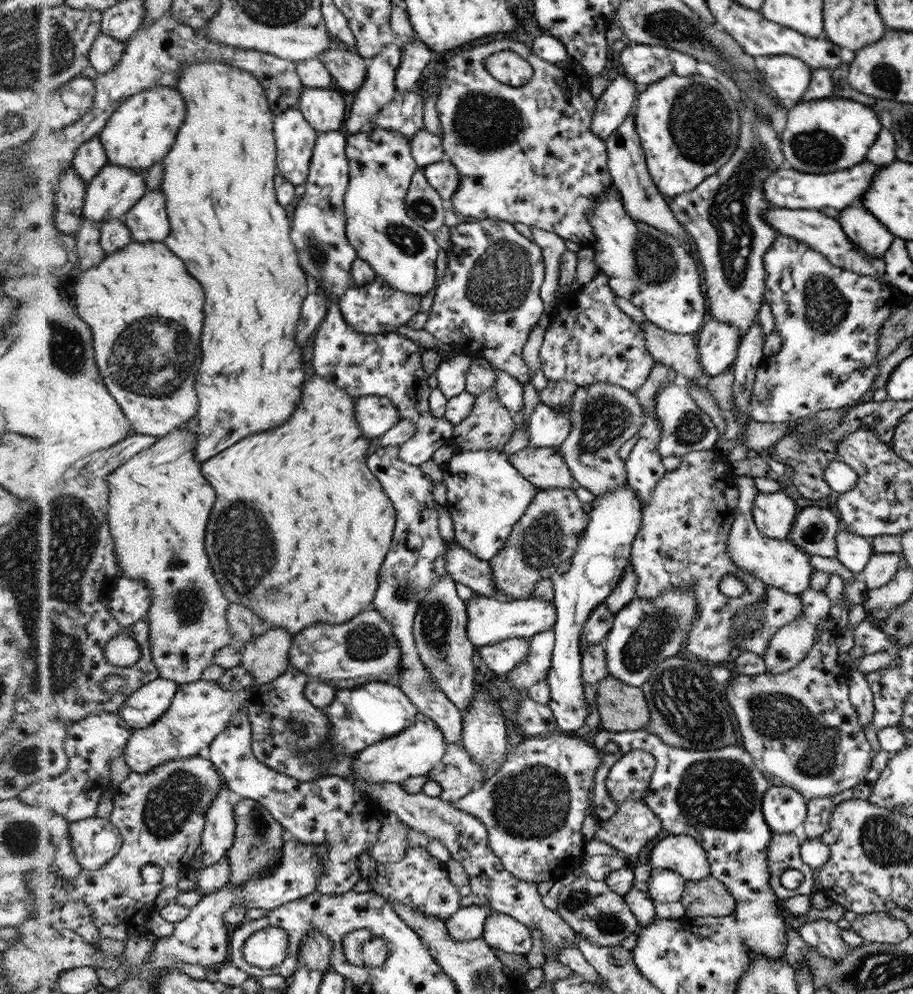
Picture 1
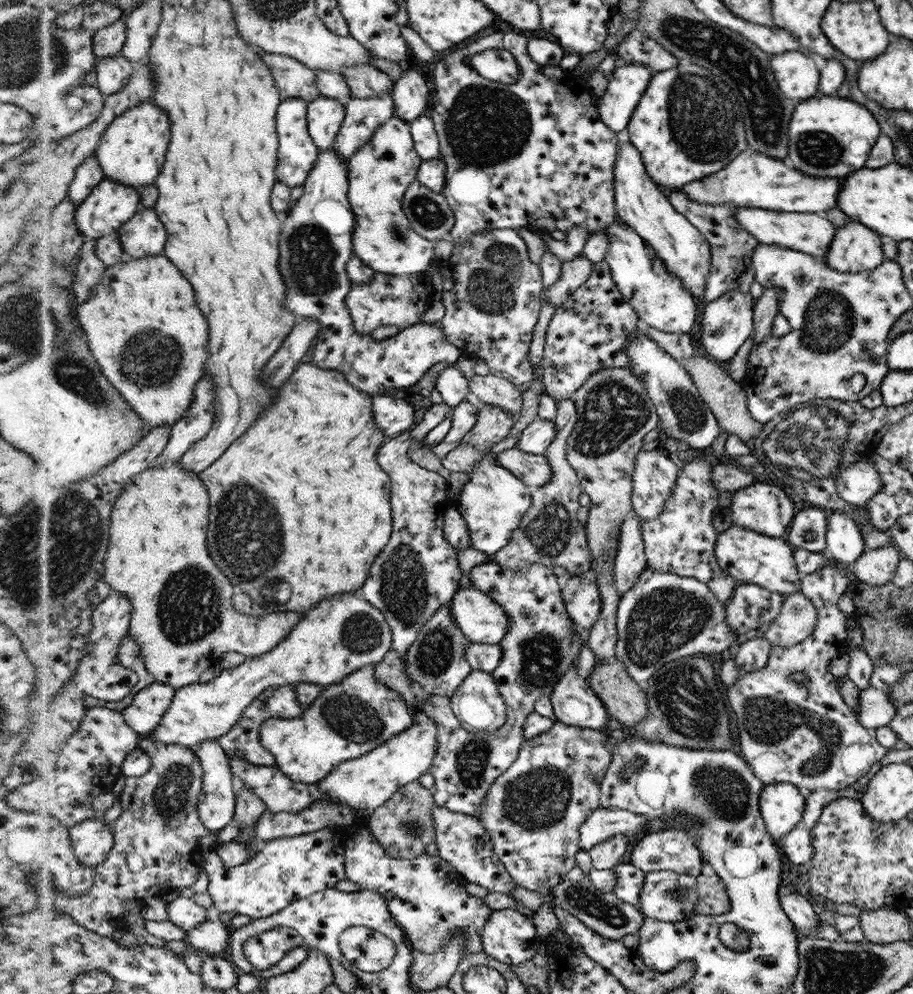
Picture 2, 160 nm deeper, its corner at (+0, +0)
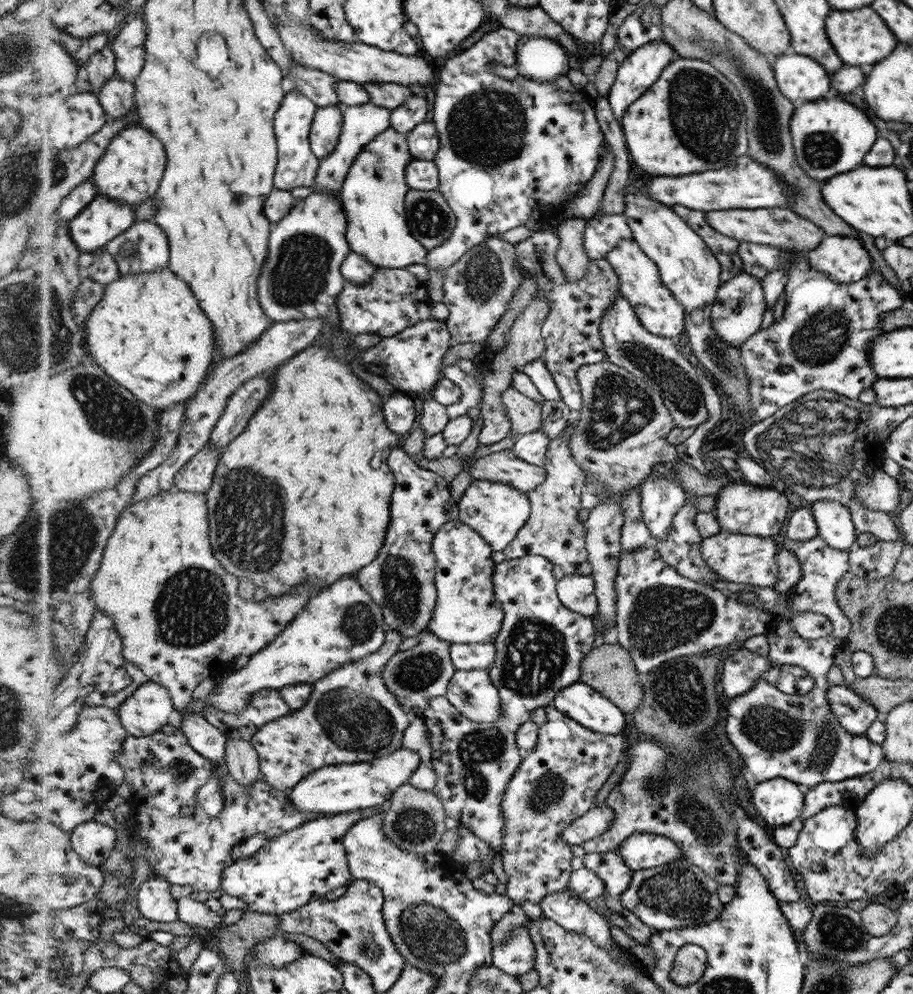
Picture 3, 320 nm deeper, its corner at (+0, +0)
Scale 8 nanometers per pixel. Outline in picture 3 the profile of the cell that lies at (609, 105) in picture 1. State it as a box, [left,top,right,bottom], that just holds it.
[607,38,675,122]

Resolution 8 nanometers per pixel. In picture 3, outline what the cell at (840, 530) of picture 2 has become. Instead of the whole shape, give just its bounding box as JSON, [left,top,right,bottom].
[809,500,857,553]

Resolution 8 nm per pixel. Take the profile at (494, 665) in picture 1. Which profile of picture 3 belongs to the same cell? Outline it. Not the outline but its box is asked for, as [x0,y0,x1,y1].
[451,643,495,670]

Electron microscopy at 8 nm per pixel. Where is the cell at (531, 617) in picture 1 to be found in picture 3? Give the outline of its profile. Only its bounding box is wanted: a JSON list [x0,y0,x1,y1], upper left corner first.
[432,520,503,644]

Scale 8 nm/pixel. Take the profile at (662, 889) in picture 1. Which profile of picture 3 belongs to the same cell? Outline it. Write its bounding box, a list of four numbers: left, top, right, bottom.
[618,860,724,931]

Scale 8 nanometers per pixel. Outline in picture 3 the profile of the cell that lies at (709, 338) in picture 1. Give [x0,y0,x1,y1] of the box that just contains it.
[711,270,766,347]

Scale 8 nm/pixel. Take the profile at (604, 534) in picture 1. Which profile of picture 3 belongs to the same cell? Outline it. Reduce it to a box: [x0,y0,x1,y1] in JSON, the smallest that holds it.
[552,680,626,734]

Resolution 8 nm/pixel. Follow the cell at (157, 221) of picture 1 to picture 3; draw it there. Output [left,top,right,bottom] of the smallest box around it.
[106,221,170,275]

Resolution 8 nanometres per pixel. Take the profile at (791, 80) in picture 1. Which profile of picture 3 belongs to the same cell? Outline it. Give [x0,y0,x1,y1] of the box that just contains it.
[774,55,831,104]

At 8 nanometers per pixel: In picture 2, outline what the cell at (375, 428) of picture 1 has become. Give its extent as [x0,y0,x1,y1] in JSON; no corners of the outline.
[372,394,414,438]

